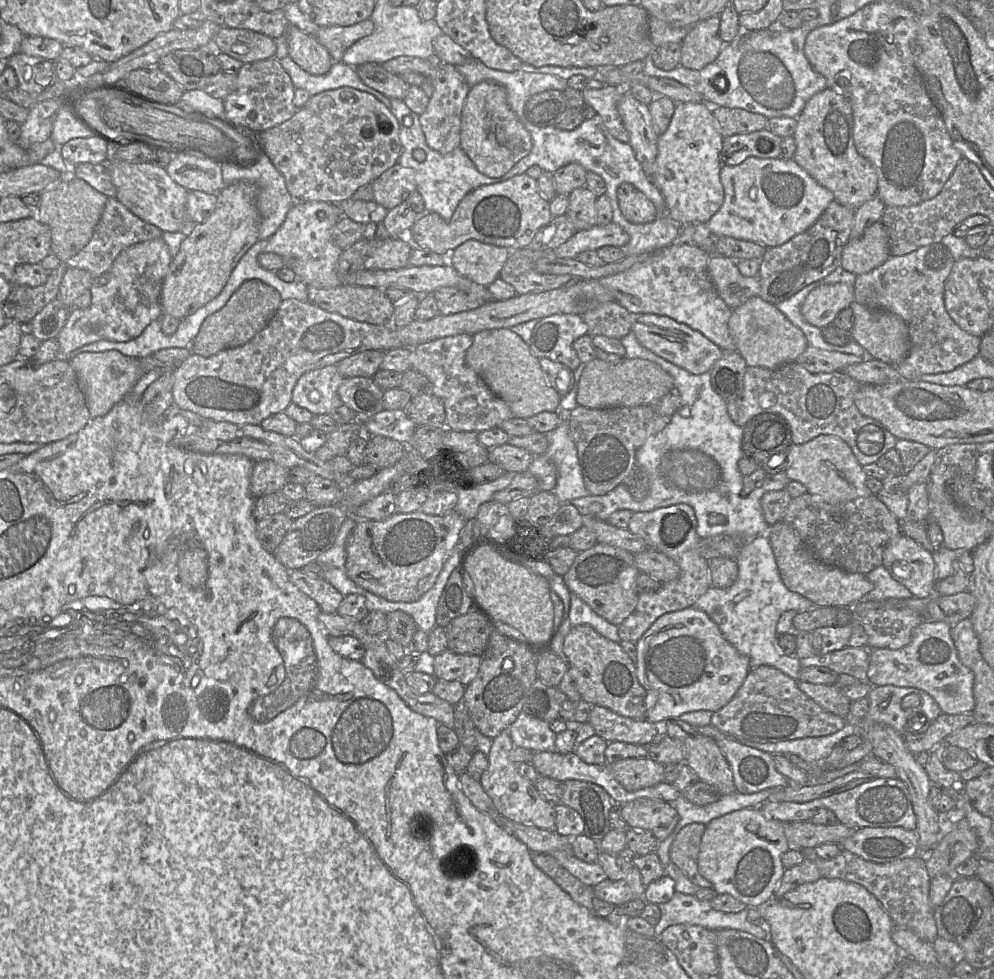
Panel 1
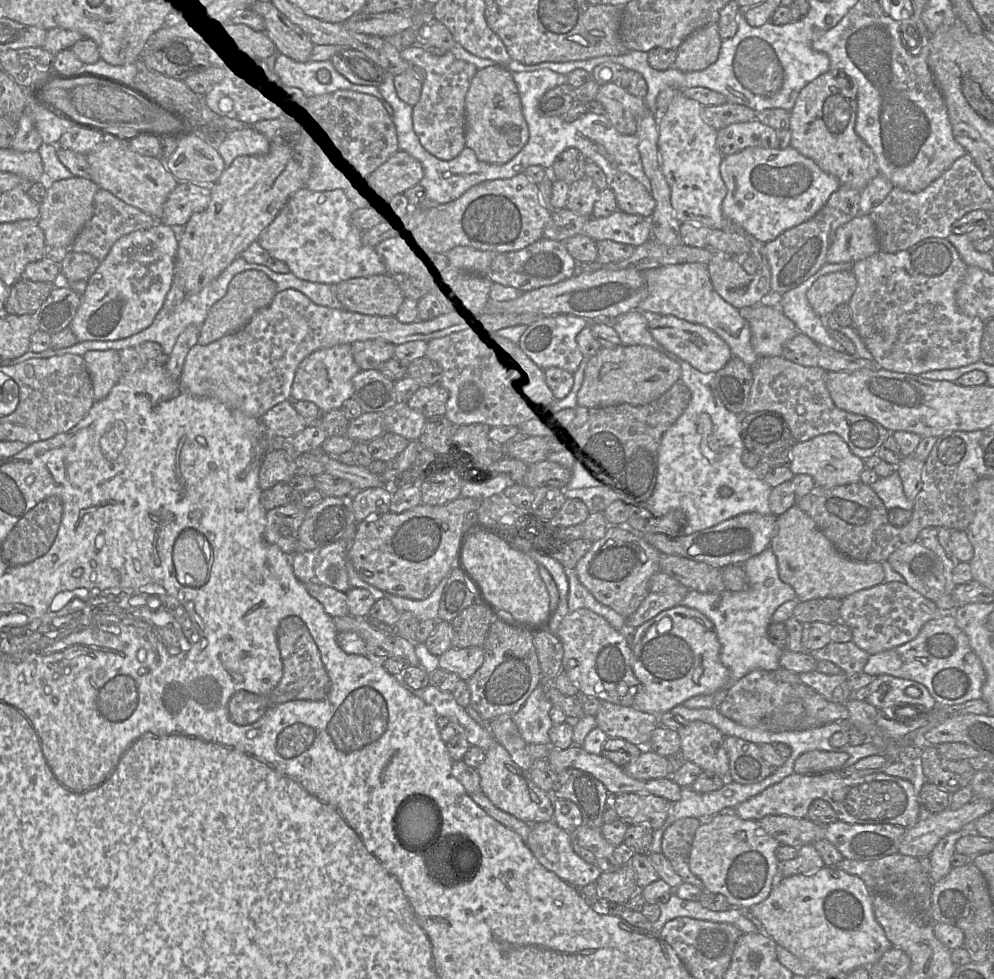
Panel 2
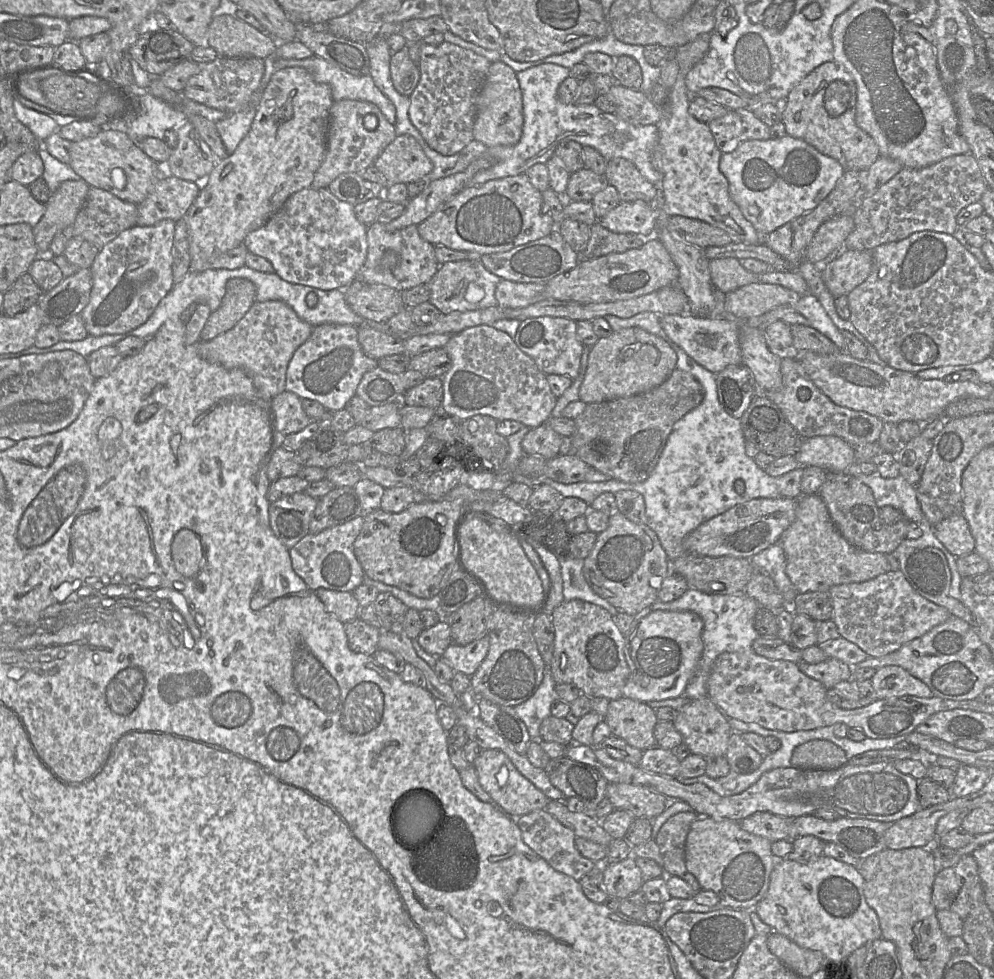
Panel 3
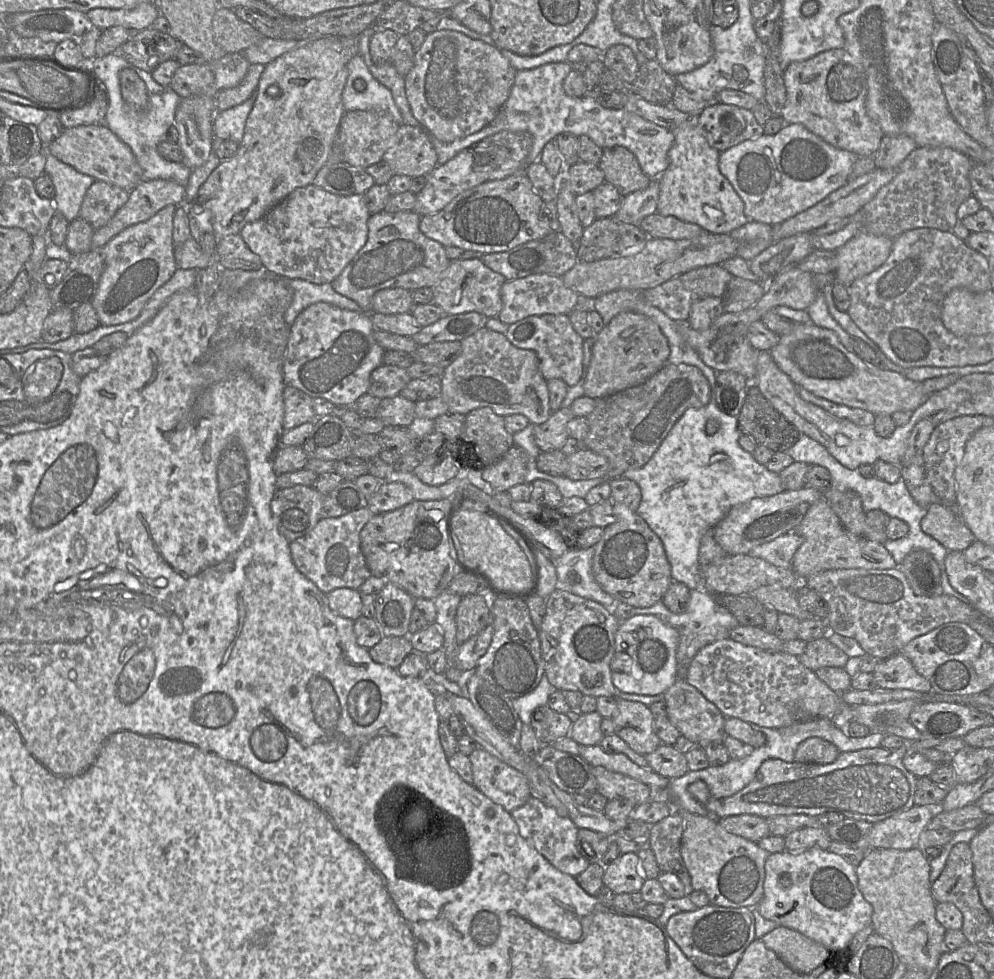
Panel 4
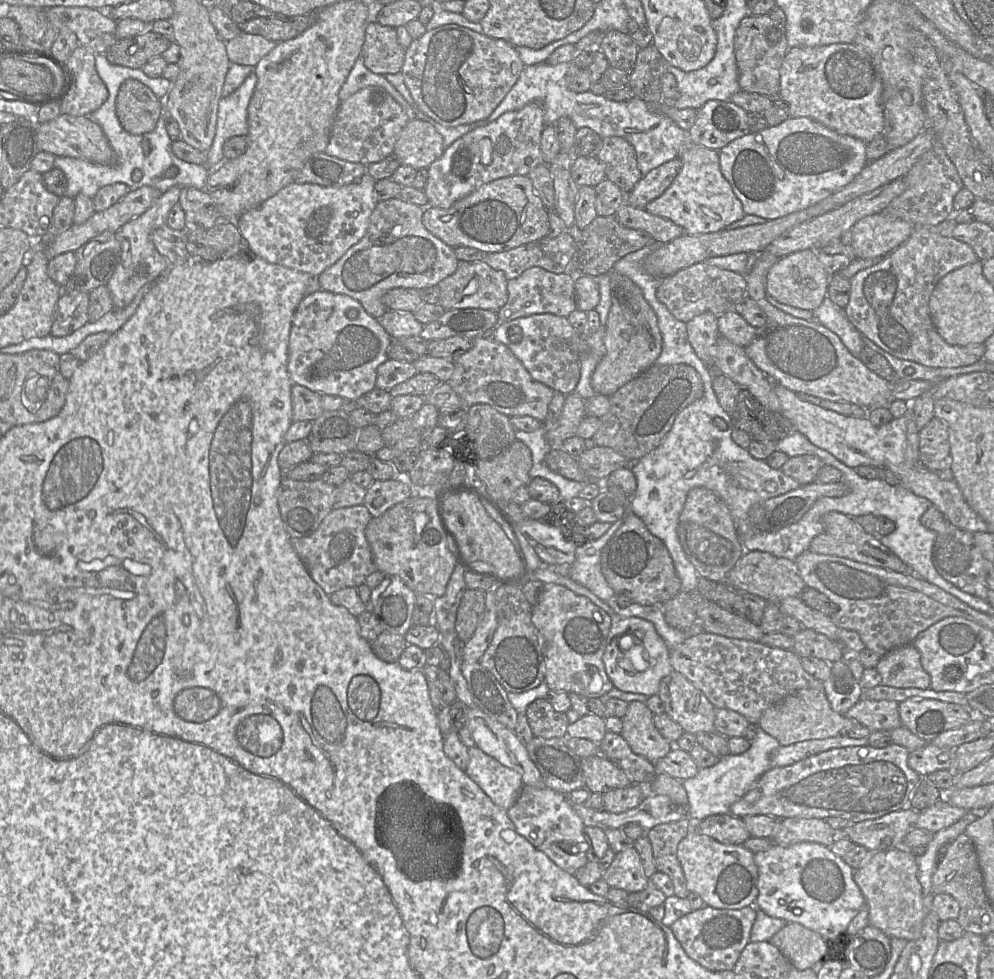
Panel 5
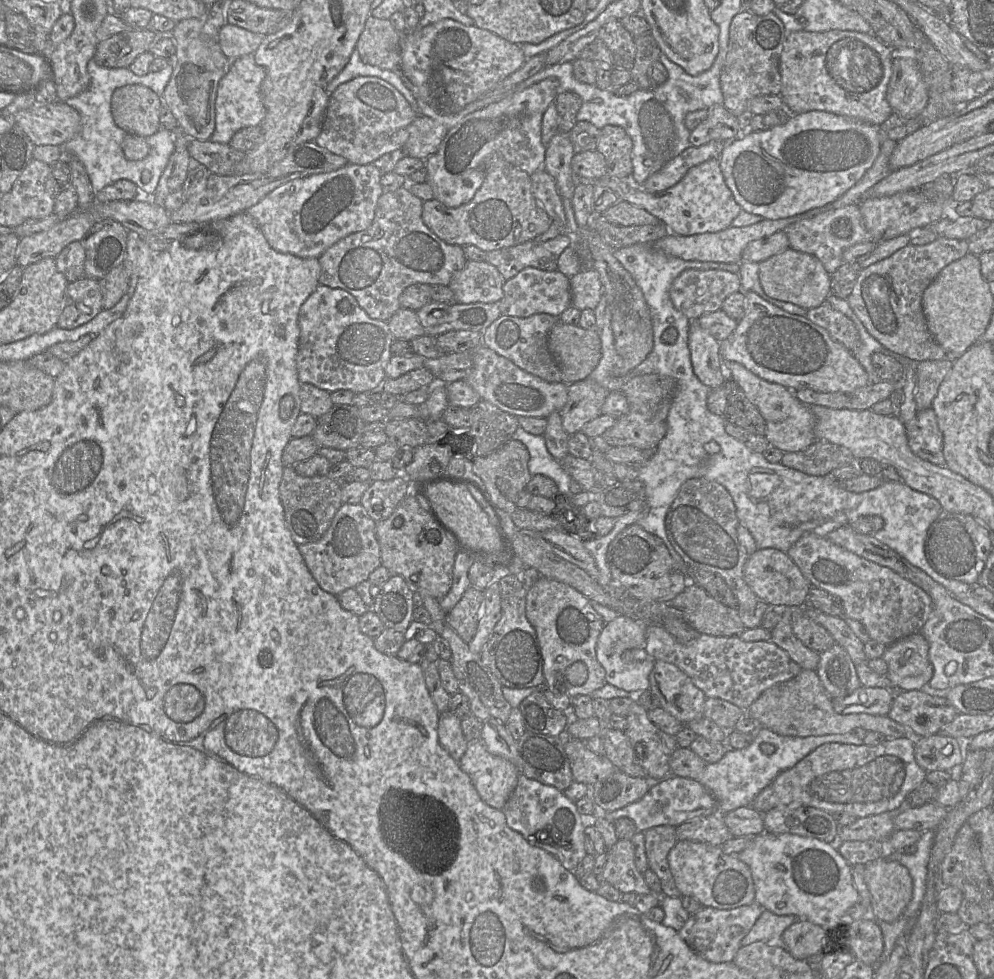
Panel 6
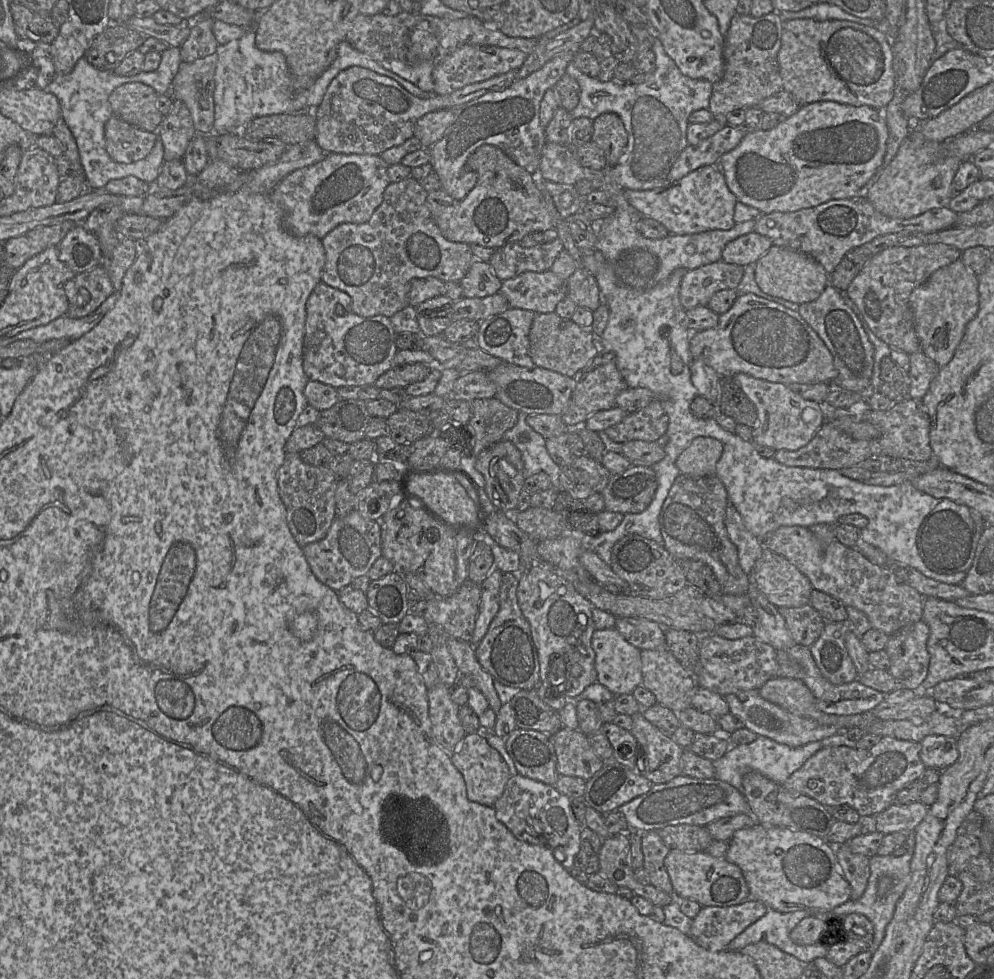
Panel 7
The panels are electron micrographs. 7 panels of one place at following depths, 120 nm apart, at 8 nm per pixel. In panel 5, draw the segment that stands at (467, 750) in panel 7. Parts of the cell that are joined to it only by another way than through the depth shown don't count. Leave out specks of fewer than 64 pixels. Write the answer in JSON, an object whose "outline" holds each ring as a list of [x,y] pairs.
{"outline":[[[477,746],[468,748],[466,774],[497,806],[508,810],[516,802],[524,786],[519,773],[501,764]]]}

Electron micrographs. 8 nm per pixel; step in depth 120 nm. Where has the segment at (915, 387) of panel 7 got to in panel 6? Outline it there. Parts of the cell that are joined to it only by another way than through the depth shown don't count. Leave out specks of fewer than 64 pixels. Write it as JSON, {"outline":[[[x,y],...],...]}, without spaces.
{"outline":[[[923,360],[916,363],[917,410],[930,408],[938,388],[953,366],[953,360]]]}

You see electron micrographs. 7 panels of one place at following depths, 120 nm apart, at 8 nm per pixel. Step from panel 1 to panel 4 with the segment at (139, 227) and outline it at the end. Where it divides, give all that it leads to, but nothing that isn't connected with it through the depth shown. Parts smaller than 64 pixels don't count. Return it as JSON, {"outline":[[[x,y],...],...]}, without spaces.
{"outline":[[[96,181],[85,195],[79,217],[97,230],[106,225],[128,201],[129,192],[115,185]]]}

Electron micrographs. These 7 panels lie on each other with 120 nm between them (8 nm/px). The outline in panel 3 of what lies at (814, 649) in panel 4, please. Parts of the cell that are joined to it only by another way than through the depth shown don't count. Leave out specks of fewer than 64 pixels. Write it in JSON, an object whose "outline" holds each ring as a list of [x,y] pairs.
{"outline":[[[828,657],[817,664],[802,661],[798,666],[801,672],[821,682],[827,690],[831,690],[841,681],[852,680],[851,667],[836,658]]]}

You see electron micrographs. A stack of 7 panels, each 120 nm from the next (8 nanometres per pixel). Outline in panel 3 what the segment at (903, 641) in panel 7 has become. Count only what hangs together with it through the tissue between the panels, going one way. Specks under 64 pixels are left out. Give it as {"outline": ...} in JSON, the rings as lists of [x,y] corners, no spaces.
{"outline":[[[896,665],[876,669],[876,673],[871,681],[877,700],[907,695],[922,698],[934,696],[924,682]]]}

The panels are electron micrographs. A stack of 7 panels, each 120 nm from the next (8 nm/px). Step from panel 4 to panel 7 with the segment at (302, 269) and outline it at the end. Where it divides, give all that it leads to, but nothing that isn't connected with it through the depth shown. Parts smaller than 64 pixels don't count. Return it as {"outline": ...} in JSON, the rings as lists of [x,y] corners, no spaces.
{"outline":[[[328,153],[322,161],[287,175],[269,195],[283,212],[283,227],[287,232],[323,239],[342,223],[369,221],[390,184],[388,166],[379,155]]]}

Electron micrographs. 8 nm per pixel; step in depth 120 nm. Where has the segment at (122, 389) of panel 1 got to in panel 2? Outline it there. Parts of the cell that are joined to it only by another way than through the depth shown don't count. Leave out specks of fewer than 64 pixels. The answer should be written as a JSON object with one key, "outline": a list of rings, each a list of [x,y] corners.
{"outline":[[[91,350],[83,356],[93,385],[94,401],[105,398],[123,373],[117,350]]]}

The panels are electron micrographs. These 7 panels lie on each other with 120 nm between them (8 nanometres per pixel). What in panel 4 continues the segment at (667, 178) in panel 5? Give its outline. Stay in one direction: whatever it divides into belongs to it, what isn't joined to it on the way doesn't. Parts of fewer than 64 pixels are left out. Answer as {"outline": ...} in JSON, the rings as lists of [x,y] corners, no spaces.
{"outline":[[[652,179],[647,188],[624,196],[614,217],[620,222],[639,226],[646,216],[656,213],[658,195],[658,180]]]}

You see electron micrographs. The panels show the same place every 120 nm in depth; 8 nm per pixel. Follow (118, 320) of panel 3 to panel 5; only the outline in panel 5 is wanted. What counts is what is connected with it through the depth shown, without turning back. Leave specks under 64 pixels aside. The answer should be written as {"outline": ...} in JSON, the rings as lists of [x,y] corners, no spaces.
{"outline":[[[173,186],[163,192],[142,215],[128,221],[116,232],[116,237],[121,244],[121,257],[115,271],[106,283],[112,296],[114,309],[128,306],[143,287],[153,284],[171,266],[156,249],[151,240],[151,234],[154,230],[167,224],[169,212],[179,202],[181,191],[182,187]]]}

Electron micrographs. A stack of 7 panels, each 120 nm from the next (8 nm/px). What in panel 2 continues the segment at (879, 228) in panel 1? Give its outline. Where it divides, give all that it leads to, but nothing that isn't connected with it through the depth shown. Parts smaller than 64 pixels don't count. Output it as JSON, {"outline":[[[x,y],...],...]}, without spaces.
{"outline":[[[857,215],[840,226],[826,255],[827,263],[856,262],[879,251],[876,227],[869,215]]]}

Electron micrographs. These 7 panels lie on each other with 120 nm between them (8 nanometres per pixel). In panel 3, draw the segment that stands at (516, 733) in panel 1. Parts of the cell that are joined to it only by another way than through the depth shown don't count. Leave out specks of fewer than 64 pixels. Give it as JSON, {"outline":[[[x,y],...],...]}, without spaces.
{"outline":[[[545,666],[545,672],[537,691],[525,702],[514,707],[517,716],[525,723],[532,740],[540,740],[540,724],[551,715],[551,705],[558,699],[556,682],[551,671]]]}

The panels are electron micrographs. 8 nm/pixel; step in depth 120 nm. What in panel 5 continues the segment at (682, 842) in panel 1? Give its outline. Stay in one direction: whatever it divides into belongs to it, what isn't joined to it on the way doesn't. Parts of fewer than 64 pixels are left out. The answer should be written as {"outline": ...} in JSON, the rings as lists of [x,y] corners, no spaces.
{"outline":[[[688,817],[677,822],[659,824],[646,831],[646,836],[652,846],[656,869],[671,878],[674,895],[679,898],[687,898],[690,893],[683,869],[677,858],[677,847],[689,832],[691,822],[692,820]]]}

